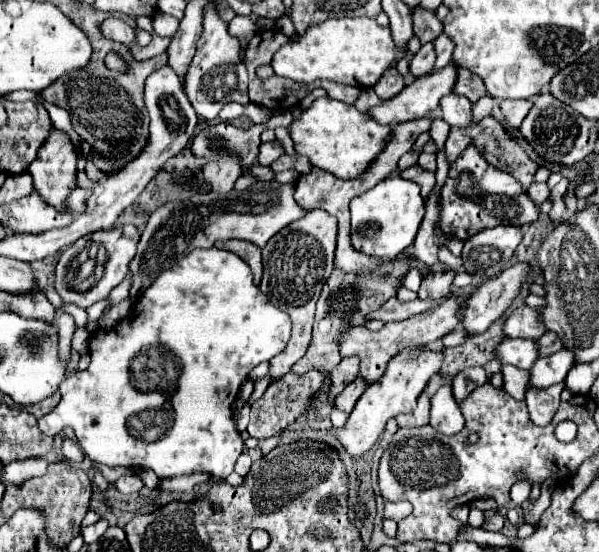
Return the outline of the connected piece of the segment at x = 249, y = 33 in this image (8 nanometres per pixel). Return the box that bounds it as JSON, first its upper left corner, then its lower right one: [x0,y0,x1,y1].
[228,16,258,48]

